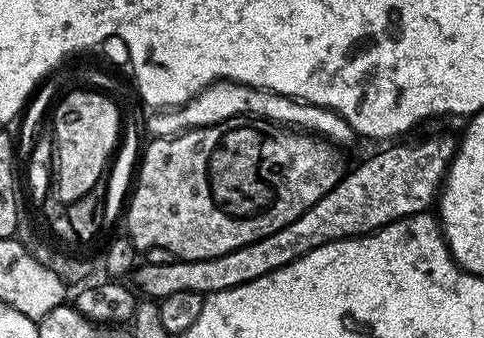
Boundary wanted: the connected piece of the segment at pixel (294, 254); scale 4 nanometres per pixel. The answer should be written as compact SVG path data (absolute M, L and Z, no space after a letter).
M445 133L442 137L429 137L414 145L397 144L401 143L390 144L385 147L390 149L367 158L350 173L348 170L341 182L331 187L323 199L307 207L307 211L303 211L295 223L255 243L227 251L227 255L198 261L174 259L171 263L142 264L135 273L136 288L149 299L176 295L178 291L195 291L202 295L227 291L243 283L251 283L263 275L271 275L271 271L279 271L295 263L295 259L315 251L315 247L342 241L345 237L363 237L393 221L426 212L430 208L428 205L438 200L449 166L453 164L453 156L457 154L458 138Z

